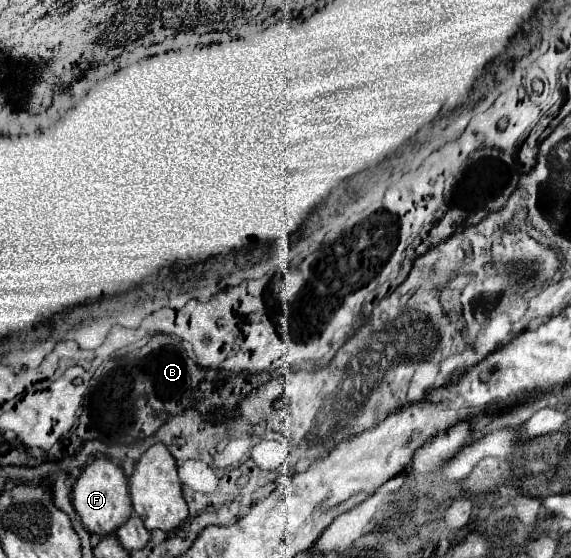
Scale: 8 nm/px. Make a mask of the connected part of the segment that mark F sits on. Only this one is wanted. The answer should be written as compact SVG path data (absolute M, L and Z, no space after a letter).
M95 459L79 475L79 479L77 479L75 487L73 487L71 499L73 499L75 511L79 513L79 519L81 519L83 527L89 533L95 533L99 537L113 535L115 529L119 529L119 525L123 525L123 521L133 515L127 477L125 477L123 469L119 465L115 465L111 459Z

